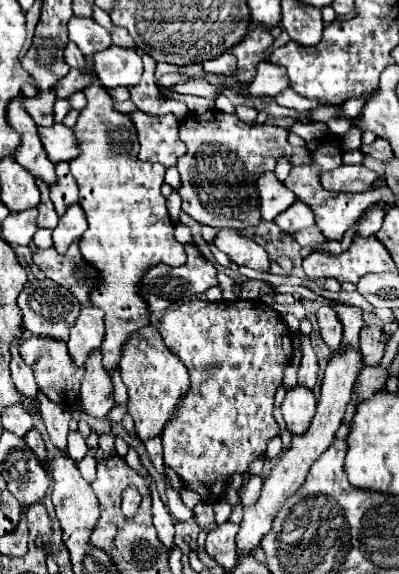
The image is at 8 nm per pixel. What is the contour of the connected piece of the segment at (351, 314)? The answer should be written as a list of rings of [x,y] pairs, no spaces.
[[[334,304],[336,314],[340,316],[342,328],[344,328],[344,338],[342,338],[342,346],[350,346],[354,350],[360,350],[360,328],[364,326],[362,322],[362,310],[350,304]]]

